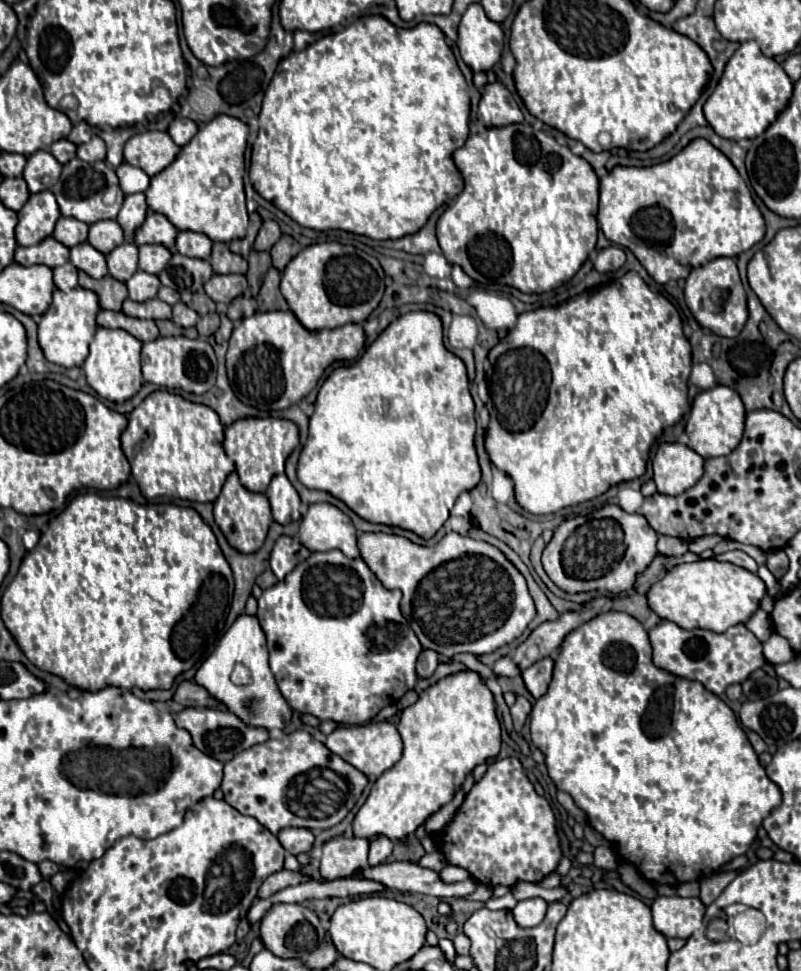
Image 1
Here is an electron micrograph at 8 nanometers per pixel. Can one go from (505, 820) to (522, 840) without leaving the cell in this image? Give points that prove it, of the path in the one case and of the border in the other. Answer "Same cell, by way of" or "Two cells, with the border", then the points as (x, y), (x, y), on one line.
Same cell, by way of (514, 831)

